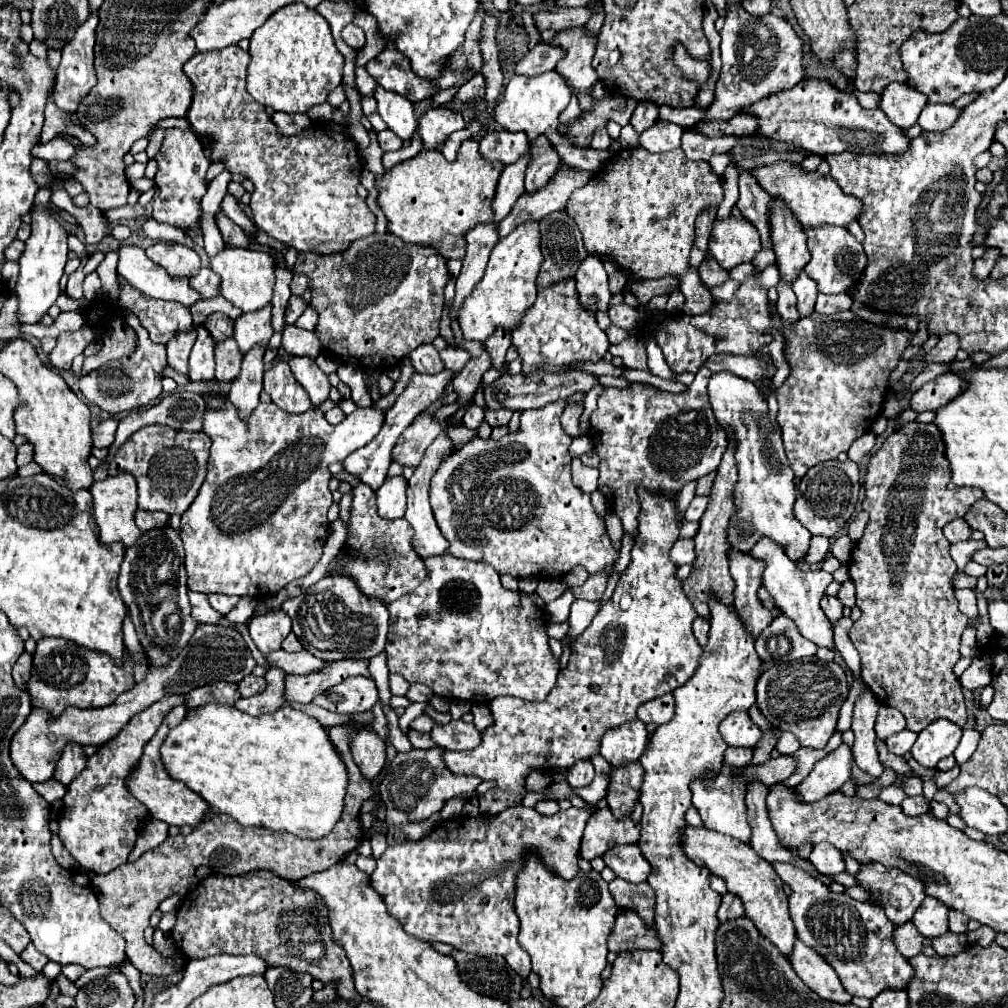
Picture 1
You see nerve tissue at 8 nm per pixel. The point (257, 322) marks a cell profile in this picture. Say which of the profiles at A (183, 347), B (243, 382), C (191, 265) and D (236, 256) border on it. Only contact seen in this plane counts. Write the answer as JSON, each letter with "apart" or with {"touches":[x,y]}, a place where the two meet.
{"A":"apart","B":{"touches":[254,348]},"C":"apart","D":{"touches":[257,309]}}

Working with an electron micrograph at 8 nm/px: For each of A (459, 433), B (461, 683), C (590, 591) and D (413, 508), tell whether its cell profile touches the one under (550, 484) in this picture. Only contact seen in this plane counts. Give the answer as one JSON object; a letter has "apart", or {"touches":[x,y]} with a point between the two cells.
{"A":{"touches":[465,443]},"B":{"touches":[475,561]},"C":{"touches":[600,570]},"D":{"touches":[431,507]}}

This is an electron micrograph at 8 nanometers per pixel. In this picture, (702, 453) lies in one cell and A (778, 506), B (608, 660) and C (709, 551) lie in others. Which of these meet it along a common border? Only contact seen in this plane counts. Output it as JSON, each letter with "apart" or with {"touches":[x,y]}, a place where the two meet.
{"A":{"touches":[712,408]},"B":{"touches":[640,503]},"C":{"touches":[722,455]}}

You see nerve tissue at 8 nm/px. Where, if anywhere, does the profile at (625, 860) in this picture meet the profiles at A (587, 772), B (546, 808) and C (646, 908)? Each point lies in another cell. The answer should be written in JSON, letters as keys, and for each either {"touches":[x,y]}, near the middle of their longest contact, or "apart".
{"A":"apart","B":"apart","C":{"touches":[630,881]}}

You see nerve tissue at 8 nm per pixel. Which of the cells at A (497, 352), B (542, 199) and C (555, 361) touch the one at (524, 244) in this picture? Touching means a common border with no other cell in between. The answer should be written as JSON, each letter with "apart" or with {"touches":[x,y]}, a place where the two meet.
{"A":{"touches":[496,329]},"B":{"touches":[519,225]},"C":{"touches":[527,311]}}

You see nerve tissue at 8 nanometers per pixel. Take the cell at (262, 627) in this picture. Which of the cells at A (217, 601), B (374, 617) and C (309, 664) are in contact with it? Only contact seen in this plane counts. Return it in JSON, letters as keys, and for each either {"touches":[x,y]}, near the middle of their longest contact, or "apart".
{"A":"apart","B":{"touches":[288,617]},"C":{"touches":[273,651]}}

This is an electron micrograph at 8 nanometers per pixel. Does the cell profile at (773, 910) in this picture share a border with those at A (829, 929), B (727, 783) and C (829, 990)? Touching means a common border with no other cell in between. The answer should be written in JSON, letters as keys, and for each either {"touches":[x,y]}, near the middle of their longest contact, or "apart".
{"A":{"touches":[791,918]},"B":{"touches":[726,834]},"C":{"touches":[792,948]}}

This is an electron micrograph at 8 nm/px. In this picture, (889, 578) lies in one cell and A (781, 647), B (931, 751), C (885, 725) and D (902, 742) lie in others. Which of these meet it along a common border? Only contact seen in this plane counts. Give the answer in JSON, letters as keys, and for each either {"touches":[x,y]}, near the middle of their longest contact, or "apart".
{"A":"apart","B":{"touches":[941,717]},"C":{"touches":[898,711]},"D":{"touches":[911,730]}}

